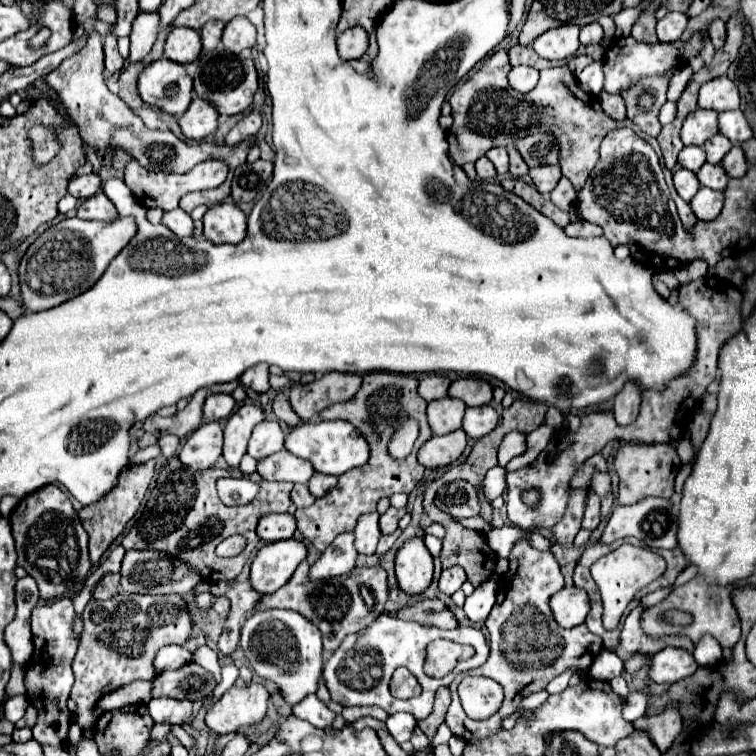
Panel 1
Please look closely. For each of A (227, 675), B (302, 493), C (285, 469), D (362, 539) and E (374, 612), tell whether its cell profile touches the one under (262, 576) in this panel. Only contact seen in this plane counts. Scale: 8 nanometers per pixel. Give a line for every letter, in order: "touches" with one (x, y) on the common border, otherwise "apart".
A: apart
B: apart
C: apart
D: apart
E: touches (281, 586)

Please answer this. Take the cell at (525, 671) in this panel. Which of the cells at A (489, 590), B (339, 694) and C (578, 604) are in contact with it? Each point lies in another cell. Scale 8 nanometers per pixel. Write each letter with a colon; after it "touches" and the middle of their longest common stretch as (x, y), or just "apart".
A: touches (495, 600)
B: touches (475, 667)
C: touches (553, 613)

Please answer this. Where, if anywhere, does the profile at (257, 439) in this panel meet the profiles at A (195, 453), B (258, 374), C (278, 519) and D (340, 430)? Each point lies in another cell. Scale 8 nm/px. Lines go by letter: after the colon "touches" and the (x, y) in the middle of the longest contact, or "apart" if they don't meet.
A: apart
B: apart
C: apart
D: touches (284, 440)

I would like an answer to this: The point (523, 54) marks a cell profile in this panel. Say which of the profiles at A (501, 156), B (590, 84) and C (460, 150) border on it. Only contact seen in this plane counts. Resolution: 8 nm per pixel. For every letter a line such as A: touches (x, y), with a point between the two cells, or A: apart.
A: apart
B: apart
C: touches (552, 66)

